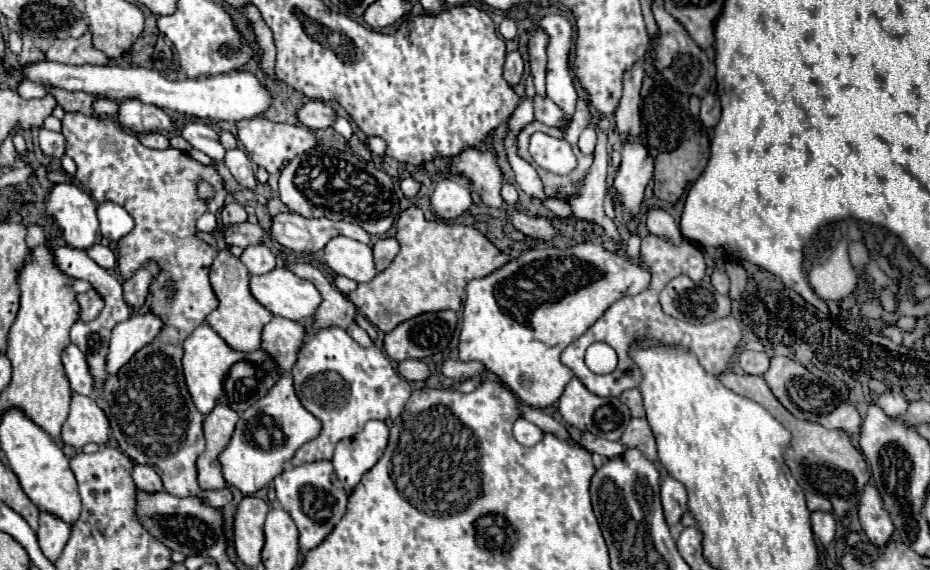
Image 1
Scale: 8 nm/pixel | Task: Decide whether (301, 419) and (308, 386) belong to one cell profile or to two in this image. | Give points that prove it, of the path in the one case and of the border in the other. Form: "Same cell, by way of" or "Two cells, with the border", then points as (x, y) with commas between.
Two cells, with the border (289, 464), (298, 448), (316, 438), (321, 430), (320, 420), (313, 414), (310, 414), (302, 406), (300, 400), (298, 400), (294, 390), (291, 371)

